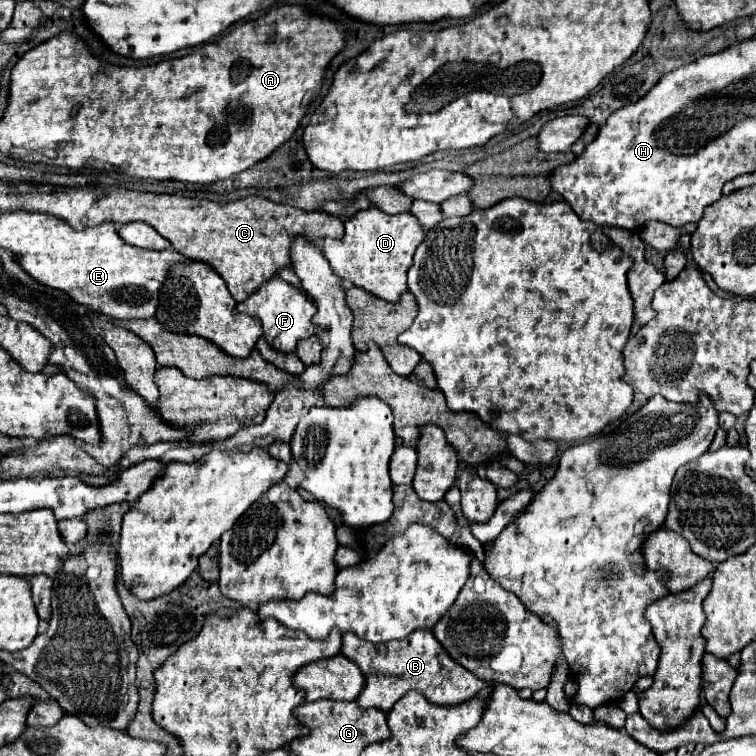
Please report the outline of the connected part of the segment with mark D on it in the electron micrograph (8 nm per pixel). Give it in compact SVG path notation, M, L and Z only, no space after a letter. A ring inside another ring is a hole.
M365 209L345 221L343 239L323 241L323 255L341 279L351 281L355 287L363 287L379 299L397 303L407 291L407 269L413 265L413 253L423 239L425 231L415 215L387 215L379 209Z

